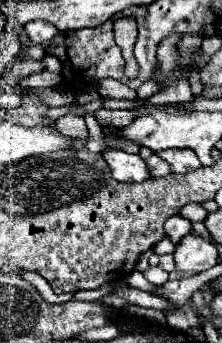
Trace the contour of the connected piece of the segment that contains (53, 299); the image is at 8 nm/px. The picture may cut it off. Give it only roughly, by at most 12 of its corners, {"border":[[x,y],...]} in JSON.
{"border":[[28,271],[21,277],[28,281],[48,303],[72,300],[74,293],[55,294],[38,273]]}

